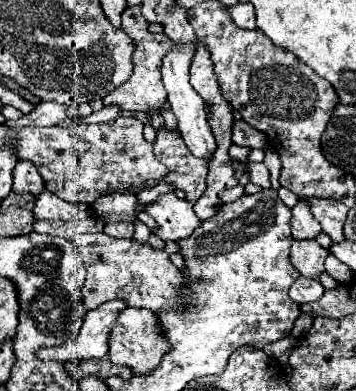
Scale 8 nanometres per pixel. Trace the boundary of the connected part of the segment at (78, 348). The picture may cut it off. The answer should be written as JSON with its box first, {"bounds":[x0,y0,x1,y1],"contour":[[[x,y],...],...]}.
{"bounds":[39,301,127,361],"contour":[[[107,301],[101,307],[87,313],[83,321],[83,329],[79,339],[73,347],[45,347],[39,349],[39,359],[55,359],[55,361],[71,361],[71,359],[93,359],[93,357],[105,357],[109,351],[109,337],[111,329],[115,327],[115,317],[127,309],[125,301]]]}

